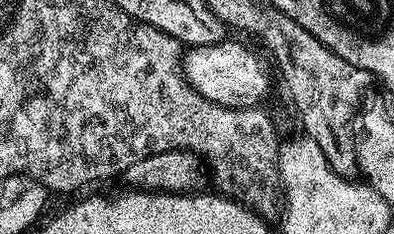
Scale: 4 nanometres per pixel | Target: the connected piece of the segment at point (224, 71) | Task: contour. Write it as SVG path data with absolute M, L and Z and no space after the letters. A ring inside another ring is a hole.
M214 42L212 46L192 46L186 51L184 73L191 86L210 102L222 106L236 106L238 110L255 108L271 90L271 78L267 75L267 66L247 46L239 42Z

